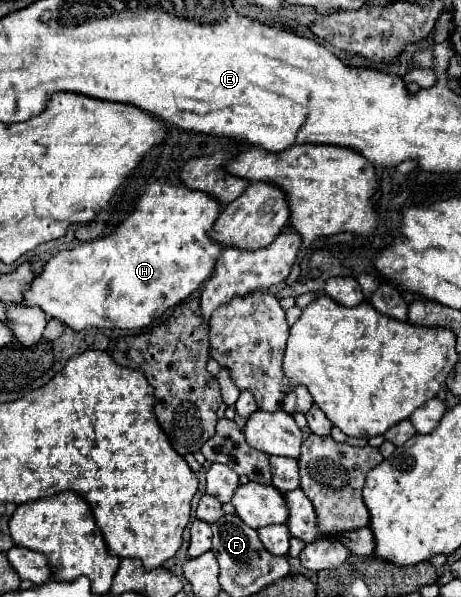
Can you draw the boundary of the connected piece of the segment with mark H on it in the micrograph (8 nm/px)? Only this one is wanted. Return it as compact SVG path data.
M150 183L144 195L138 199L136 209L108 237L56 253L24 291L22 305L38 305L46 315L60 319L74 331L82 331L86 327L148 327L166 309L188 299L212 273L222 247L206 235L218 215L220 205L216 205L216 201L210 197L204 197L204 193L192 193L182 185Z

